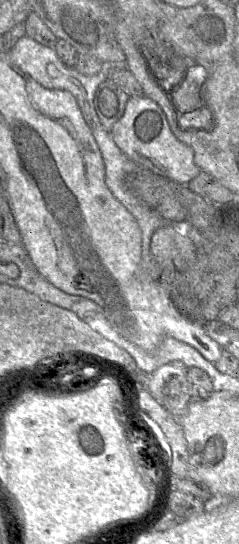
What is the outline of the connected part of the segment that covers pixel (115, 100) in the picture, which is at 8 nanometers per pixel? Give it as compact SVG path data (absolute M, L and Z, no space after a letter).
M112 81L102 82L94 96L95 111L103 127L111 132L114 124L122 117L130 96Z

